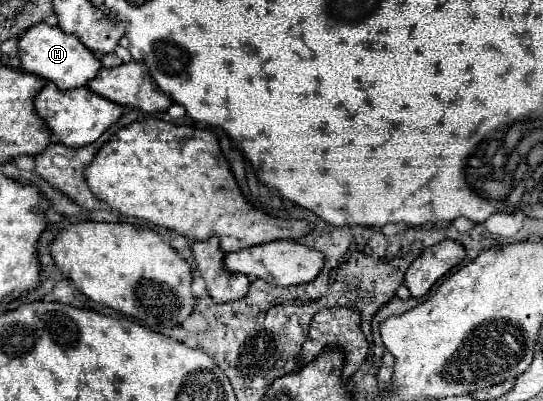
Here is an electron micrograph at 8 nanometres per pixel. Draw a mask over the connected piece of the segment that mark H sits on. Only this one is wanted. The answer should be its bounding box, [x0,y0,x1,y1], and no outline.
[17,22,101,90]

